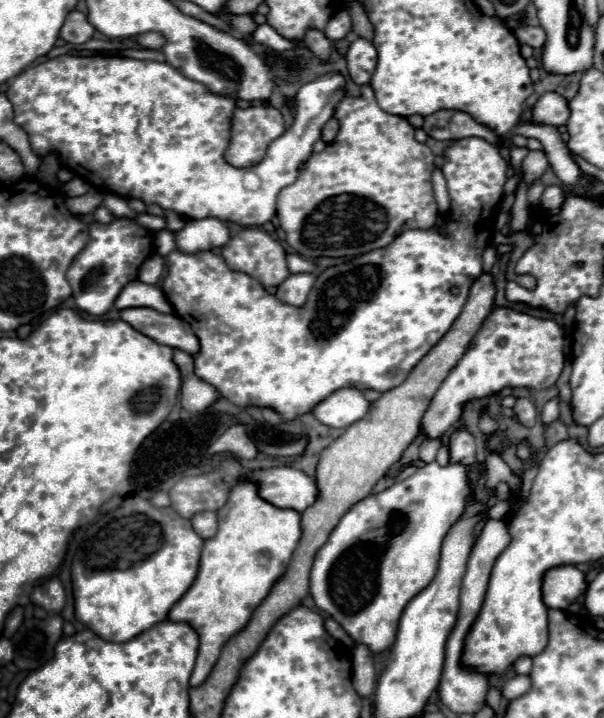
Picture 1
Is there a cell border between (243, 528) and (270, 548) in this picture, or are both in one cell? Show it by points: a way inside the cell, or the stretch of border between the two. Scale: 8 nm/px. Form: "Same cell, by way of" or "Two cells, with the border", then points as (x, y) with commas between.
Same cell, by way of (257, 533)

